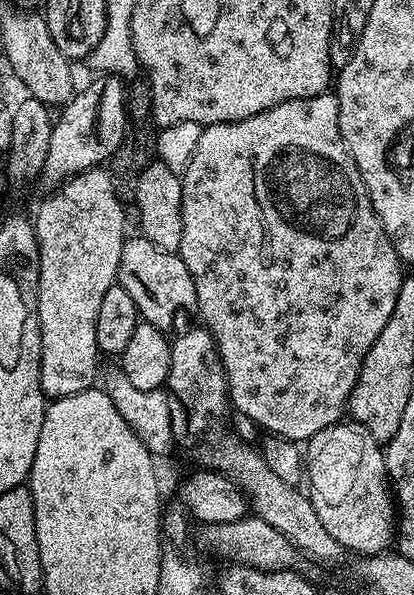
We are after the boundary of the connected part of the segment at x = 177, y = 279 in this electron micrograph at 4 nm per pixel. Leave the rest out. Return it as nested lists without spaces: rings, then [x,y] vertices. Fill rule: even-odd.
[[[125,237],[122,244],[122,256],[116,273],[118,284],[126,288],[143,321],[165,332],[171,331],[176,325],[176,319],[188,312],[184,310],[196,310],[196,293],[190,268],[186,268],[179,253],[171,254],[158,248],[149,238],[135,237]]]

